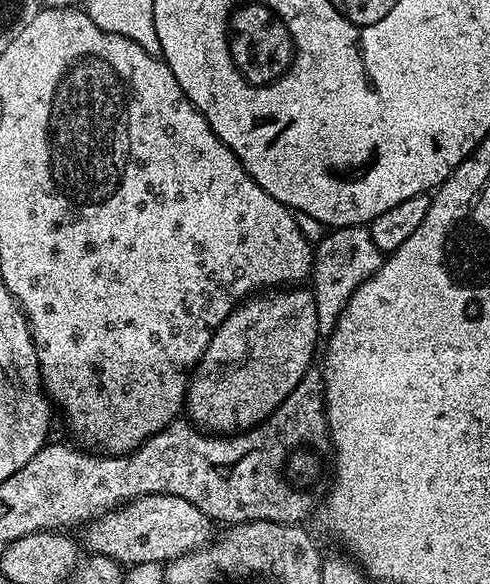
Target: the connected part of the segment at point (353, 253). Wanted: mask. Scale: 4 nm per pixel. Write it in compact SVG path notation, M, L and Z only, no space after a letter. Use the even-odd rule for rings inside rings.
M366 225L341 227L328 231L327 236L314 247L312 253L311 289L317 305L318 330L328 336L334 330L341 310L356 292L357 286L367 281L384 262L384 255L373 242Z

